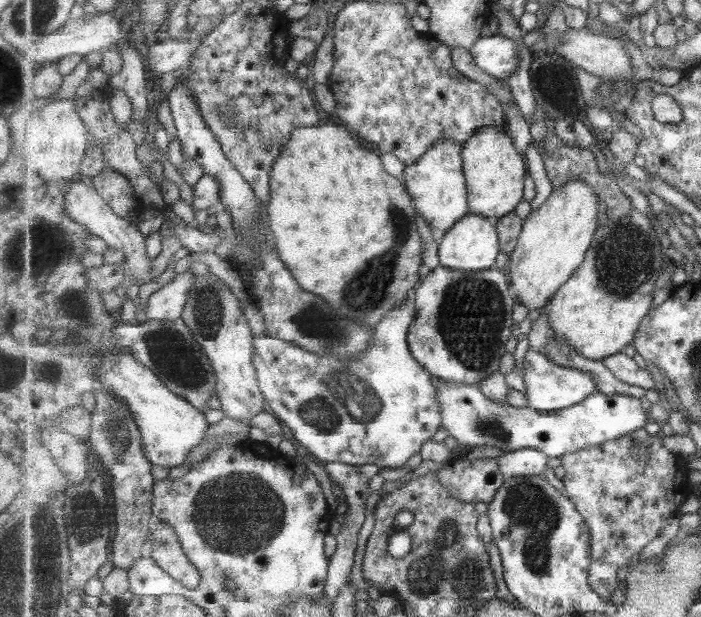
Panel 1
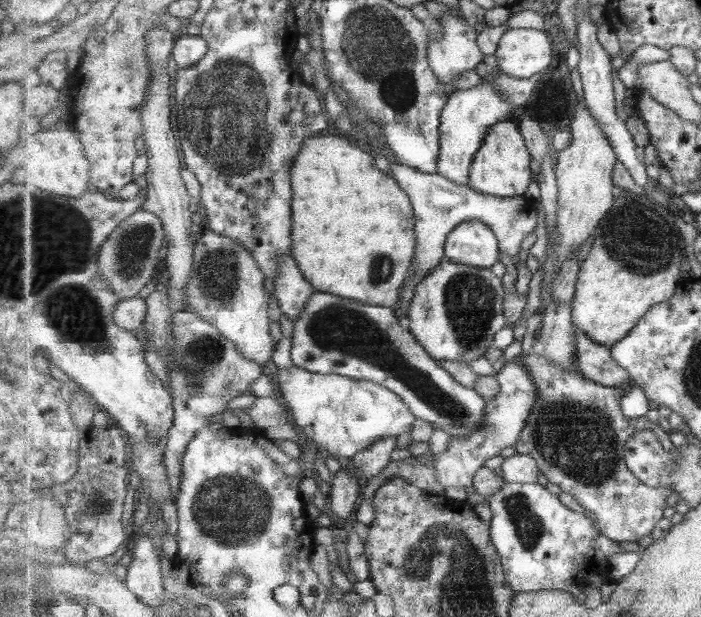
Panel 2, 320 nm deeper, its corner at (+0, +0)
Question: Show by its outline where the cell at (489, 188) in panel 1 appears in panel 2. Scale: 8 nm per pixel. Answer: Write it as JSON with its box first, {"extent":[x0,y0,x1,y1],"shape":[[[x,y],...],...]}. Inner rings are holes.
{"extent":[468,120,536,198],"shape":[[[515,120],[498,122],[489,129],[482,148],[474,156],[468,185],[480,193],[501,198],[523,196],[536,179],[532,169],[533,161],[533,155],[526,145],[519,124]]]}

